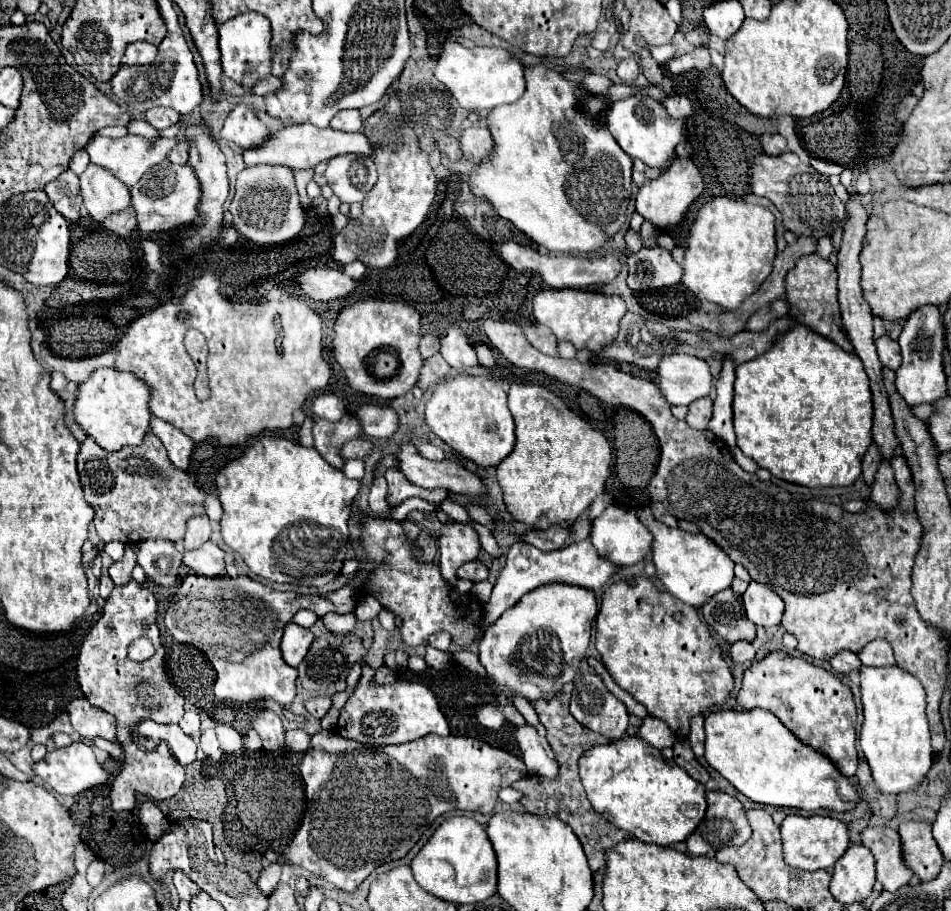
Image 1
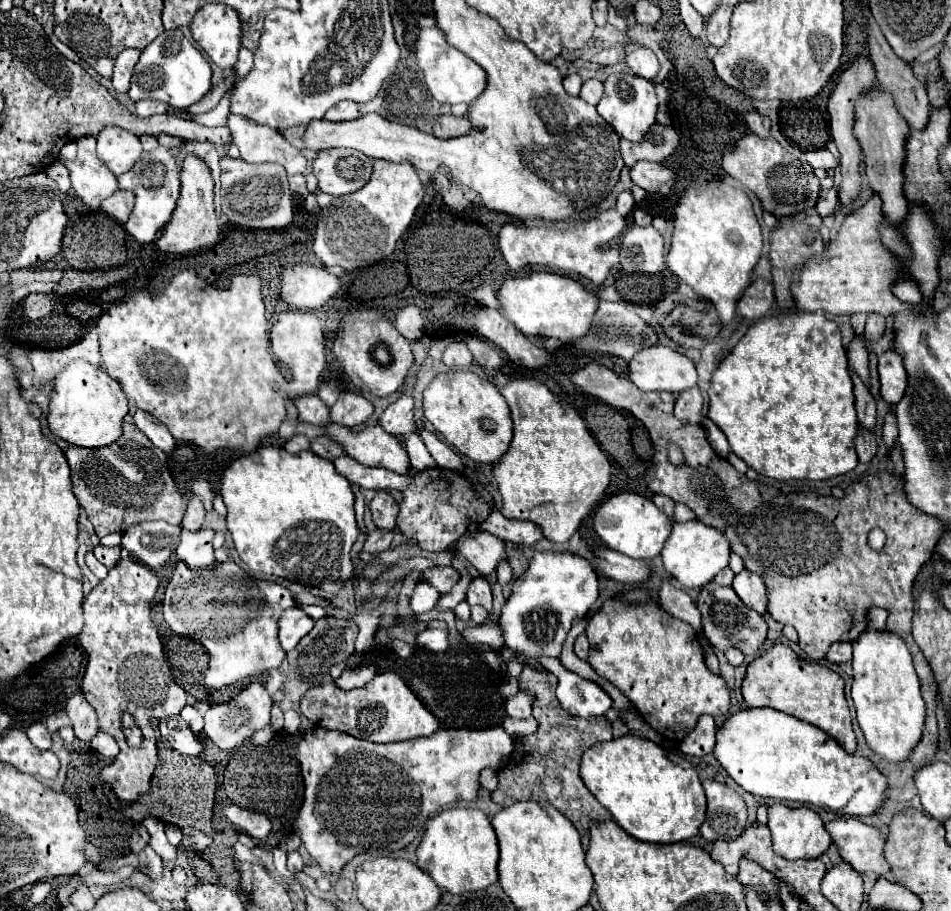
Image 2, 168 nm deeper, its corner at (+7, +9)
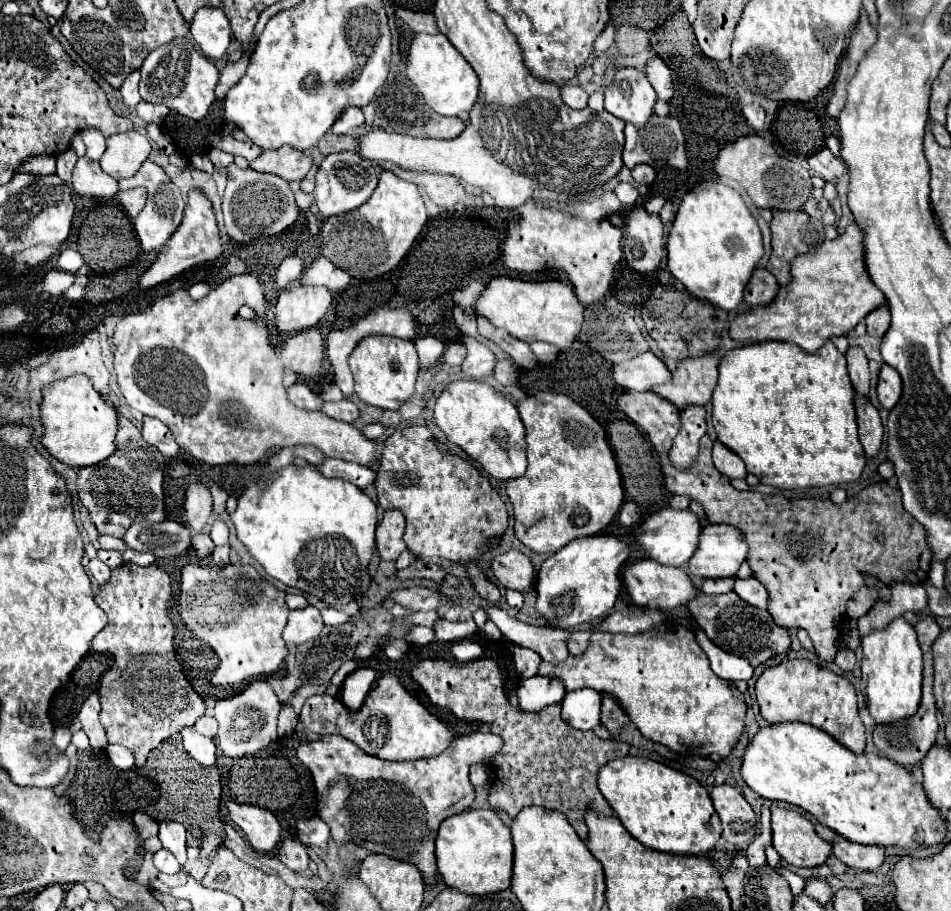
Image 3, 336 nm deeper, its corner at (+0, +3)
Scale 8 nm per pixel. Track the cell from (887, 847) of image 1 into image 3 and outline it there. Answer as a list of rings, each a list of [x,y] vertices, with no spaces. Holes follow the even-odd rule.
[[[815,823],[815,833],[825,839],[827,843],[833,845],[833,855],[853,867],[853,869],[865,869],[865,871],[873,871],[879,869],[881,863],[885,861],[885,853],[883,847],[869,847],[869,845],[859,845],[859,843],[847,843],[847,839],[835,835],[835,831]]]

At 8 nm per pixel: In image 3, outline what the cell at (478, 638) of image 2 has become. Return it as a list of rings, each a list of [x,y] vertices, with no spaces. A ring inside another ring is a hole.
[[[579,689],[575,693],[567,693],[561,707],[563,721],[575,729],[589,731],[599,725],[601,695],[595,689]]]

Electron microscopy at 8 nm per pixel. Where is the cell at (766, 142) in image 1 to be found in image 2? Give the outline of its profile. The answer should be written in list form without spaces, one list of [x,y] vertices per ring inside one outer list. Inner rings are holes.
[[[750,111],[750,113],[744,115],[744,119],[746,119],[748,129],[750,129],[754,135],[764,137],[764,139],[770,137],[770,119],[768,119],[768,117],[764,117],[764,115],[756,113],[756,111]]]

